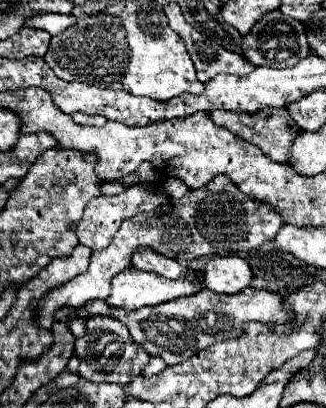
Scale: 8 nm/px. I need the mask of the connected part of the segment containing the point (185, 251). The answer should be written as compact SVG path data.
M220 175L208 181L204 189L190 189L182 199L172 199L156 213L142 213L124 221L116 237L104 251L94 251L86 273L74 277L72 281L50 289L34 313L36 323L44 329L52 327L52 317L60 305L72 305L80 309L90 299L106 299L110 293L110 281L122 269L132 265L132 255L136 249L154 249L170 259L198 259L202 255L232 255L240 251L256 249L264 239L274 239L278 229L284 225L280 213L270 205L260 205L260 201L250 201L244 197L228 177Z

